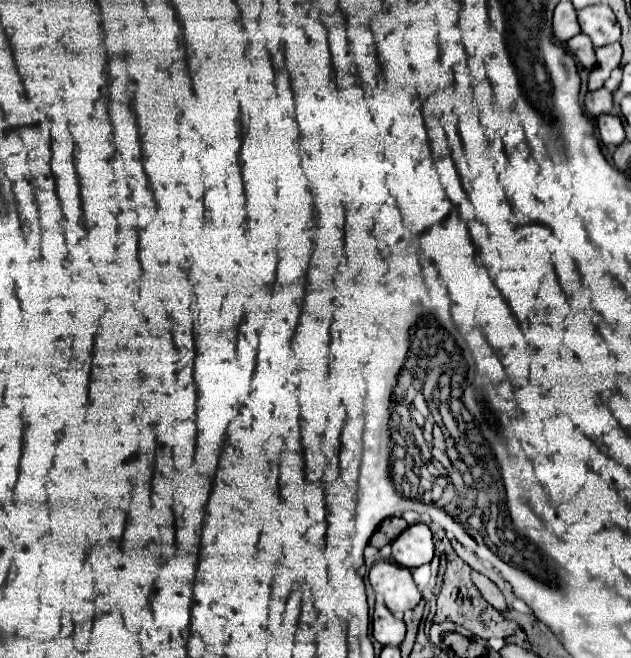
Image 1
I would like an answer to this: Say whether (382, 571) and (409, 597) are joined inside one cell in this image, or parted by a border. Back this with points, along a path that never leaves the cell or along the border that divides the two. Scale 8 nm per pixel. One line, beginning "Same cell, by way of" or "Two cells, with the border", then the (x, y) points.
Same cell, by way of (383, 570)

